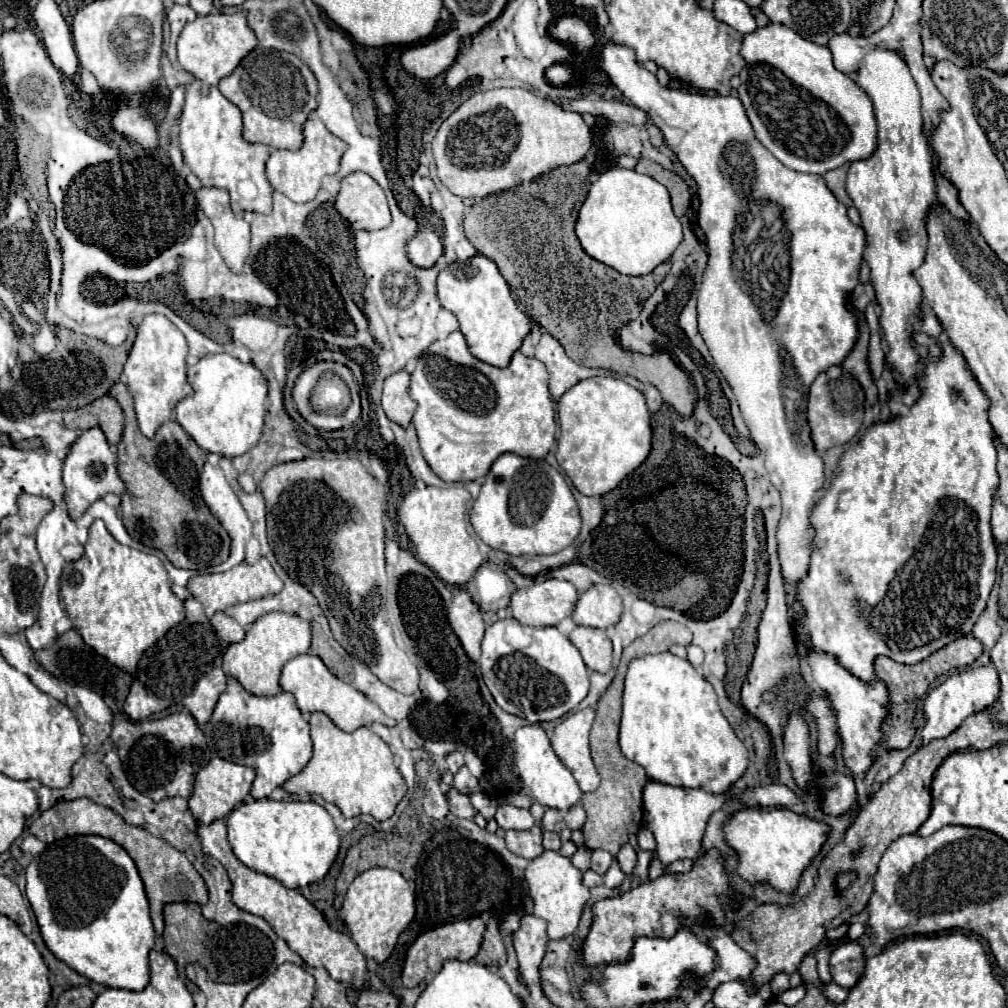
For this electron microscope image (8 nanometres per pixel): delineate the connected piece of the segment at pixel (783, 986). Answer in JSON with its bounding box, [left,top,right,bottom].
[770,972,790,994]

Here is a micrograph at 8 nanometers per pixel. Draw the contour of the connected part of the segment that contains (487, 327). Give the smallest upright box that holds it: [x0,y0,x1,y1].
[437,254,531,368]

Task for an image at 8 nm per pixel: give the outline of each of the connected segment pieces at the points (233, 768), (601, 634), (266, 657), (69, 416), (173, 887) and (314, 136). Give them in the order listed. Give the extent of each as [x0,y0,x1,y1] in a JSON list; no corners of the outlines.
[[189,758,255,824],[567,626,613,674],[223,612,311,696],[63,394,123,446],[29,798,207,950],[267,118,347,202]]

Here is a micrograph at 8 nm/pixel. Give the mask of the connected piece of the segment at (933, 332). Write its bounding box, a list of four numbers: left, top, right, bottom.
[921,308,945,336]

